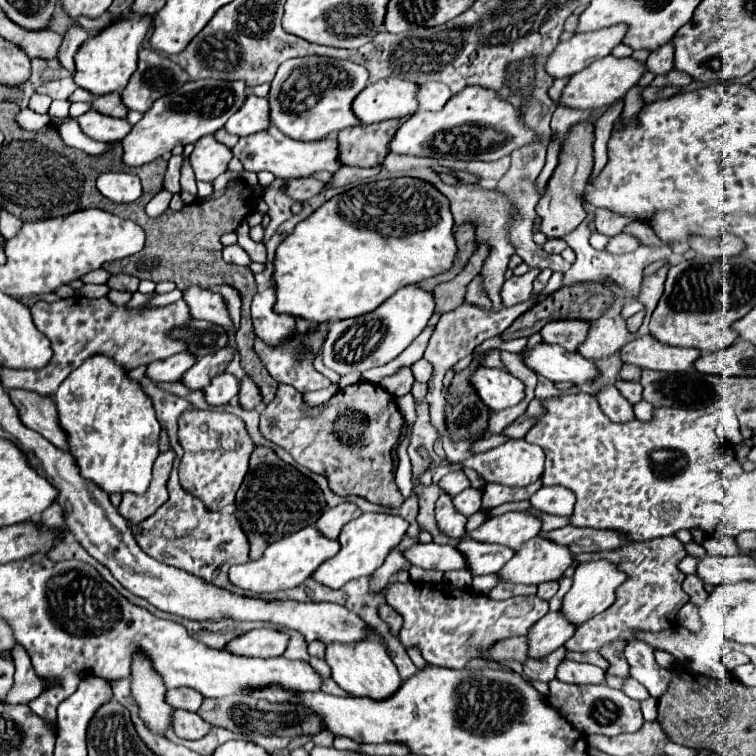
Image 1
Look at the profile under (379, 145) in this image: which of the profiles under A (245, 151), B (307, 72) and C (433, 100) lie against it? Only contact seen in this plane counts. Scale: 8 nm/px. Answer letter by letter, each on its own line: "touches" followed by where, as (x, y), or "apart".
A: touches (337, 151)
B: touches (348, 127)
C: apart

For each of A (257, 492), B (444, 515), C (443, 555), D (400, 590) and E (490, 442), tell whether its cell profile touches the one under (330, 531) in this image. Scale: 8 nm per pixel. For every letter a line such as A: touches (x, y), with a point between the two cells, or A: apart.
A: touches (321, 515)
B: apart
C: apart
D: apart
E: apart

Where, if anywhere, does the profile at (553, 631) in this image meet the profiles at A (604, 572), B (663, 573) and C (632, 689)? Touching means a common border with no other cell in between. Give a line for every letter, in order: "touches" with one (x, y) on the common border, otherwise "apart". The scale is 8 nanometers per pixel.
A: touches (568, 618)
B: touches (572, 636)
C: apart

